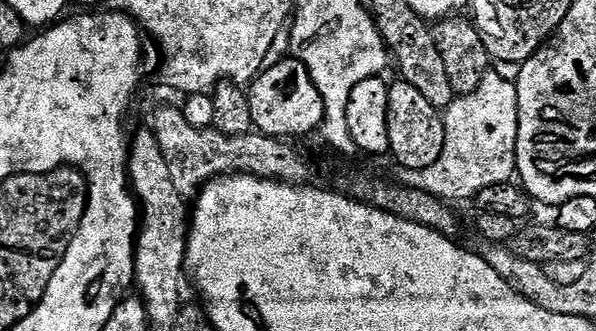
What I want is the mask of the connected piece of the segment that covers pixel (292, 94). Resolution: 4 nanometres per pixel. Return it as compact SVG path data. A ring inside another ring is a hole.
M285 58L265 67L247 89L255 131L277 138L296 138L299 132L312 132L324 122L324 103L301 60Z

